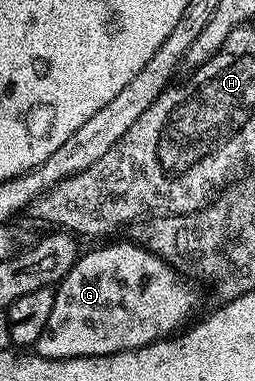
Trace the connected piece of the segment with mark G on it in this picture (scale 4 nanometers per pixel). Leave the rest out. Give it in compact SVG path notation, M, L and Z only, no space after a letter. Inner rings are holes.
M114 242L111 246L102 246L87 254L85 251L79 257L78 263L57 283L48 324L44 332L40 332L40 340L36 340L33 353L41 358L64 360L118 354L121 350L139 350L141 346L179 333L195 317L199 283L185 274L179 274L163 258L134 242Z

